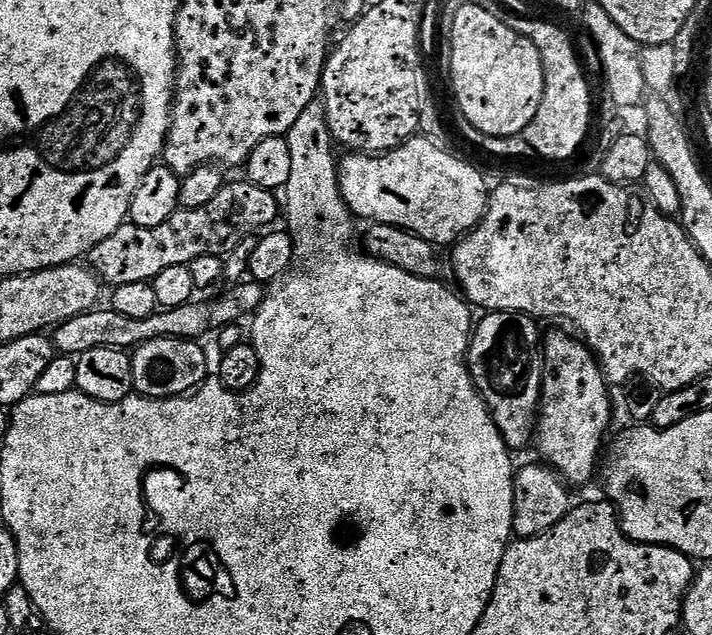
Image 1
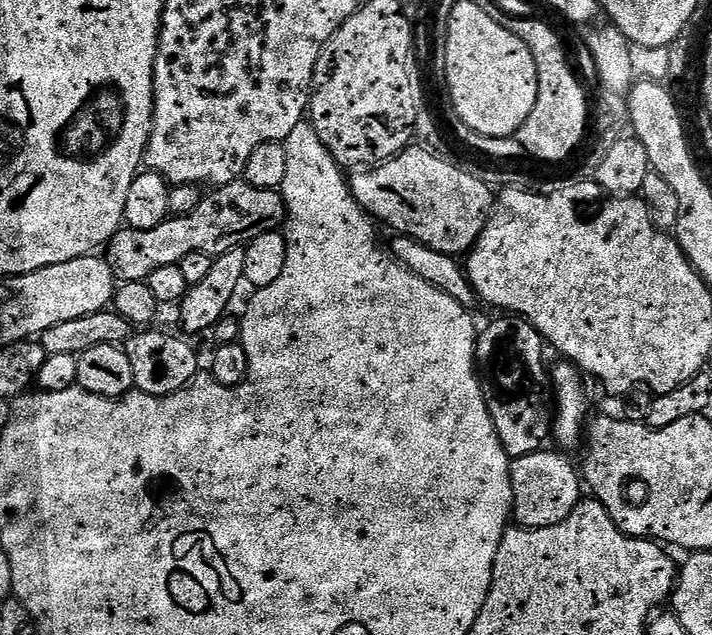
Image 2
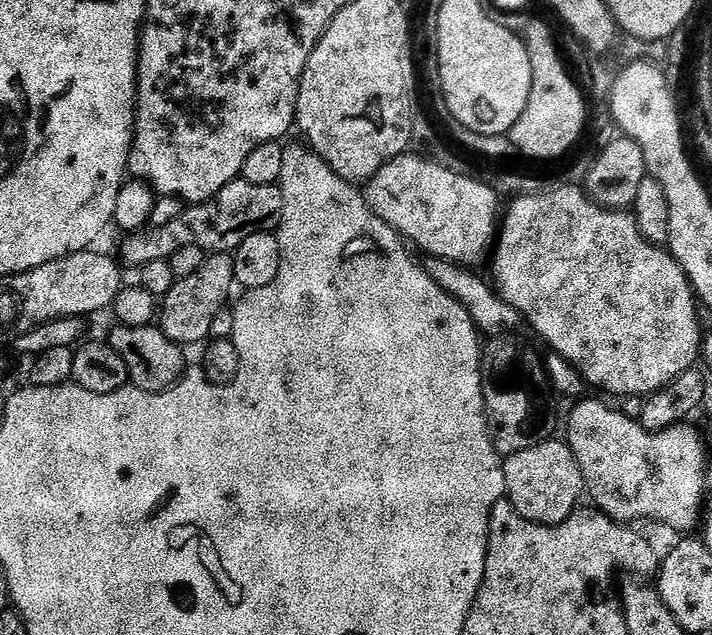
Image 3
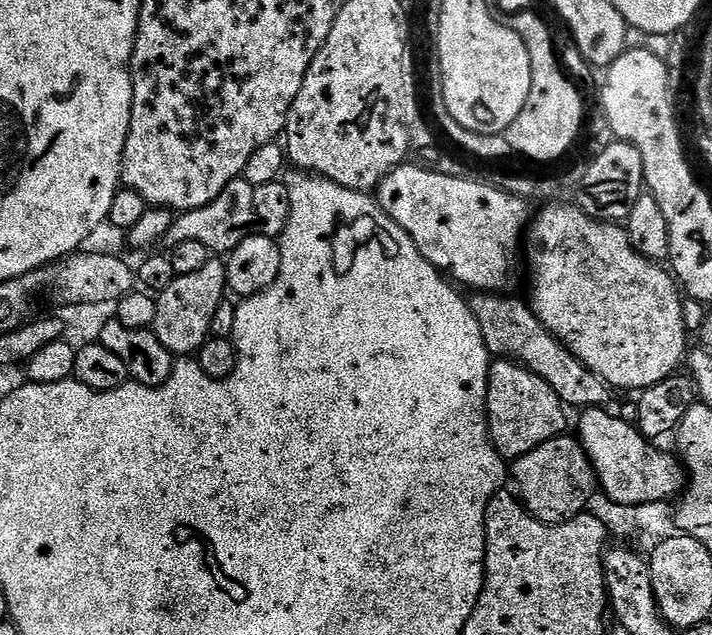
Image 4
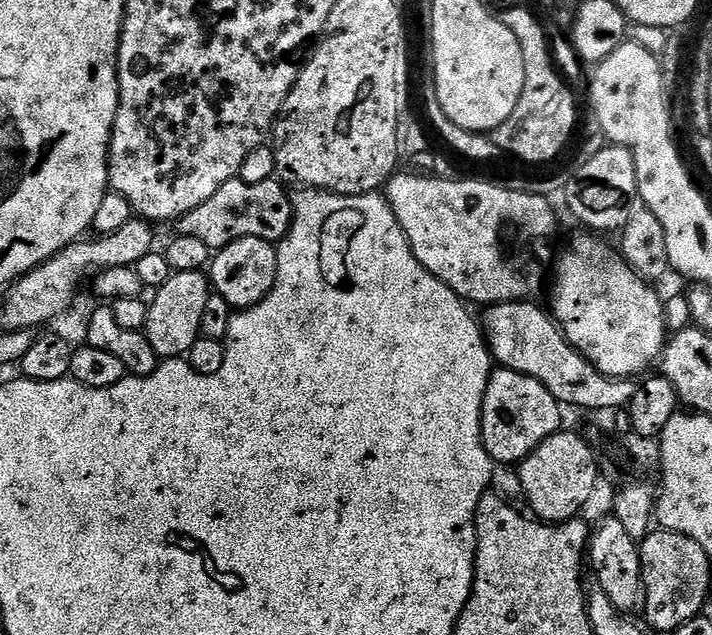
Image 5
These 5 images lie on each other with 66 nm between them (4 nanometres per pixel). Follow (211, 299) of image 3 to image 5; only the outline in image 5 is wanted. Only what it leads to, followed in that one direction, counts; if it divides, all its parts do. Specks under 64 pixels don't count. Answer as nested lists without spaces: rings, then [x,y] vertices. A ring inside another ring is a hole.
[[[202,270],[175,272],[170,281],[155,291],[151,299],[145,336],[160,359],[185,357],[199,340],[203,318],[209,298],[212,295],[211,279]]]

